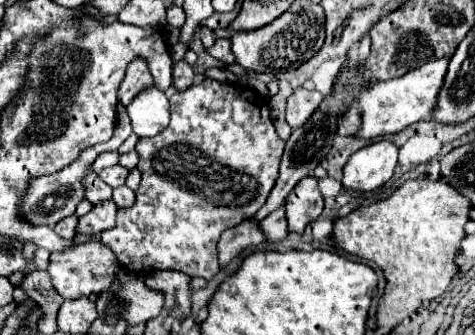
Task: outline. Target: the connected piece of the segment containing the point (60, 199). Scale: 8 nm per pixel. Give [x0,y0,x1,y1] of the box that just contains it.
[19,105,131,227]

